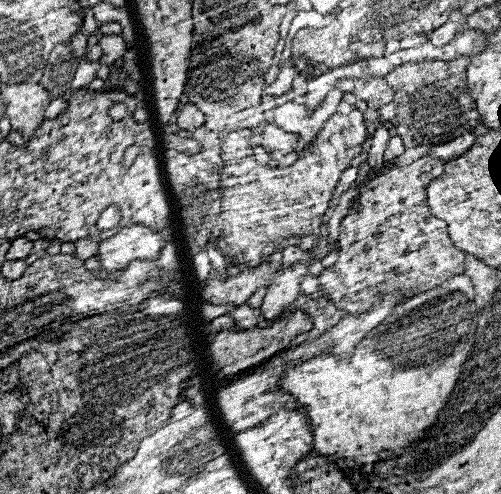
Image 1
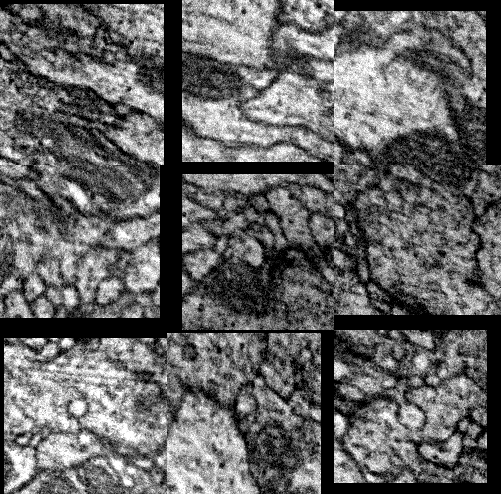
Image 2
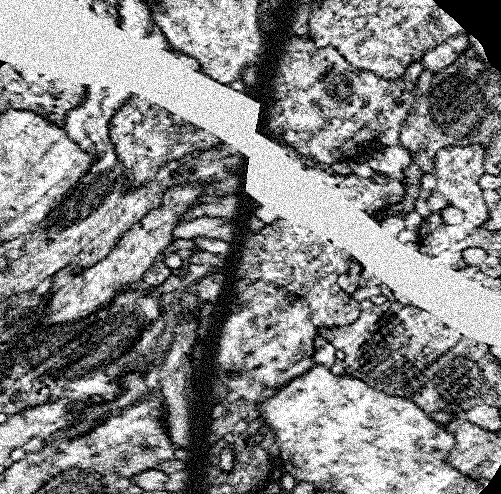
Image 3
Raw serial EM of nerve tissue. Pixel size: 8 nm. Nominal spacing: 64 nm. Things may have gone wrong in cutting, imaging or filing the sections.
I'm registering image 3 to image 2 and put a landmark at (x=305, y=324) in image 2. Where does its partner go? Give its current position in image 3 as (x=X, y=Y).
(x=283, y=274)

